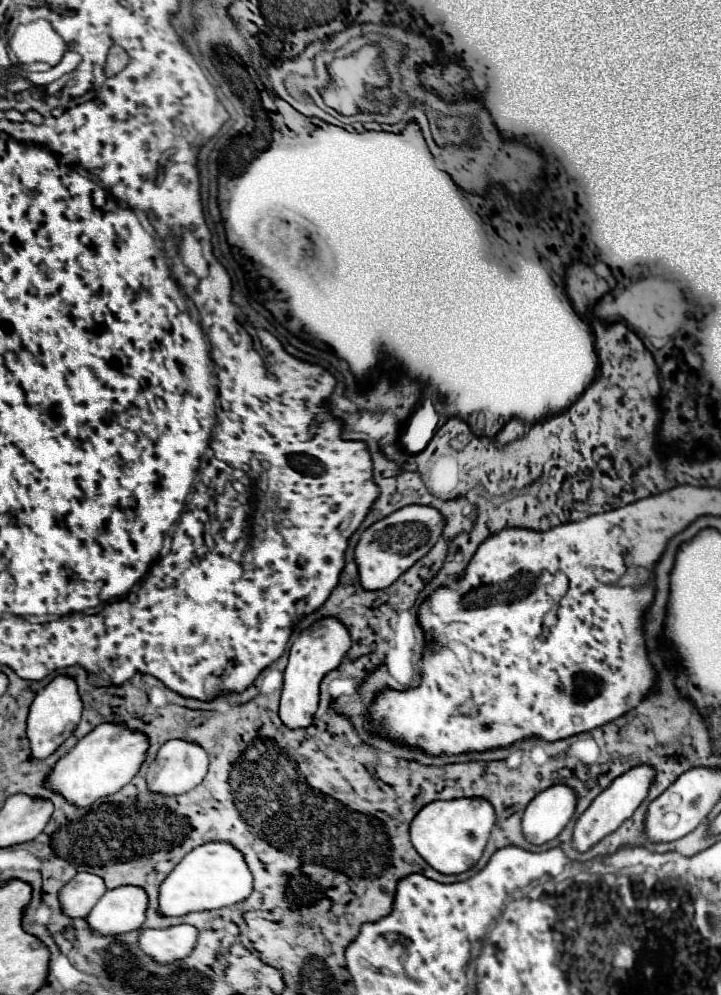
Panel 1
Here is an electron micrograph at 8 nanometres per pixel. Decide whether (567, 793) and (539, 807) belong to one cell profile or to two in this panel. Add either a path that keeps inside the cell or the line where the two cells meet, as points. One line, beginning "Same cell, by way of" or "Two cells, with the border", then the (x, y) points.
Same cell, by way of (553, 805)

